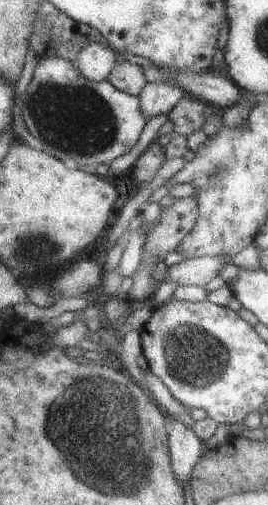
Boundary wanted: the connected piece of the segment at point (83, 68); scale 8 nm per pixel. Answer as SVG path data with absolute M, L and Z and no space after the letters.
M98 42L83 47L72 61L72 65L82 77L95 82L106 79L116 64L115 53L108 46Z

